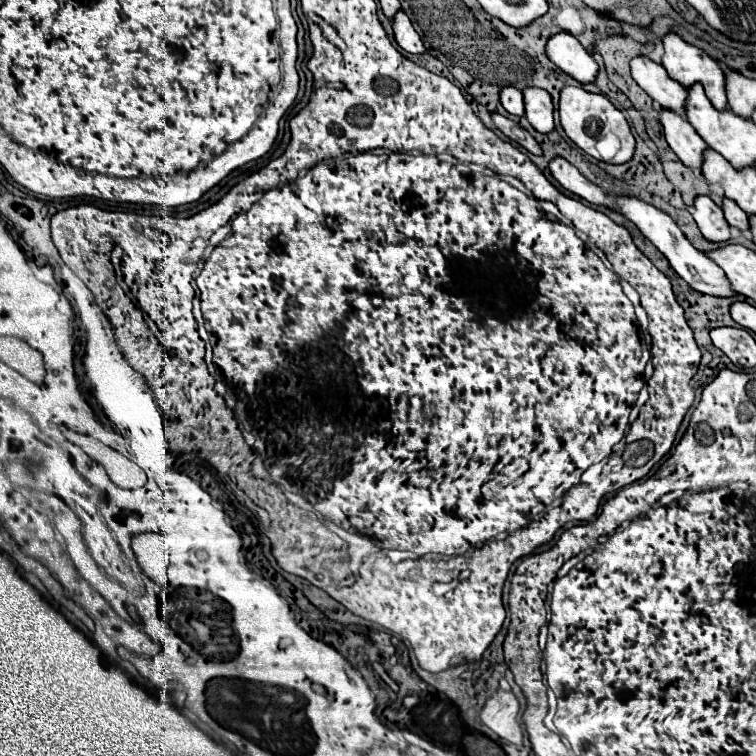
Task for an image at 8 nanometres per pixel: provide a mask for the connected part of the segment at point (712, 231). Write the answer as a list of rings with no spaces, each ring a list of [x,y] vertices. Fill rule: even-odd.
[[[697,196],[695,200],[695,212],[693,218],[701,230],[701,234],[711,242],[725,242],[729,240],[729,224],[723,216],[723,210],[709,198],[709,196]]]

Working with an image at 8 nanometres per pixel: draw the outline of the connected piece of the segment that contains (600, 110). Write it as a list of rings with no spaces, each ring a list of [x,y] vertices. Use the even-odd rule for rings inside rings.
[[[565,86],[559,100],[559,118],[565,134],[595,160],[603,160],[609,164],[623,164],[631,160],[635,150],[631,128],[621,110],[617,110],[603,94],[587,92],[581,86]]]

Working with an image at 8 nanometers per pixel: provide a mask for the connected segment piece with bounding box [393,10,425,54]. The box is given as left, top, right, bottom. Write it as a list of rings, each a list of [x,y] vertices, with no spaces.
[[[397,12],[397,16],[393,16],[393,32],[395,32],[395,40],[397,44],[411,54],[421,54],[425,52],[423,40],[421,36],[415,32],[411,20],[405,16],[405,12]]]

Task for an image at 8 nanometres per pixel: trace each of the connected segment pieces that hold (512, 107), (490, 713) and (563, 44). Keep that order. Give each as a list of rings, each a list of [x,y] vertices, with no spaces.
[[[507,86],[507,88],[501,88],[501,104],[507,112],[515,114],[515,116],[523,116],[525,114],[525,108],[523,108],[523,94],[521,90],[513,88],[513,86]]]
[[[495,692],[481,710],[481,722],[489,726],[499,738],[521,746],[523,744],[523,732],[517,722],[519,702],[511,692]]]
[[[561,30],[547,40],[547,56],[565,74],[573,76],[583,84],[593,82],[597,76],[597,64],[593,56],[587,54],[581,42],[567,30]]]

